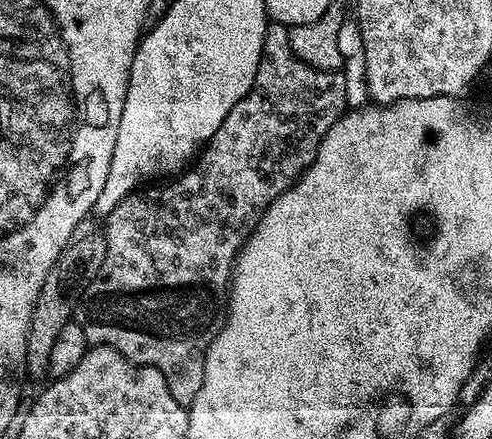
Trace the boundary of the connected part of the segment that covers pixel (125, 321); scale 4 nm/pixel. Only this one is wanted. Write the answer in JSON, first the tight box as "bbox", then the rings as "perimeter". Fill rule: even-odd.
{"bbox":[74,23,347,406],"perimeter":[[[269,23],[268,33],[262,46],[261,63],[252,83],[252,90],[237,102],[234,110],[230,110],[230,114],[226,114],[222,126],[218,126],[218,130],[204,145],[195,163],[179,173],[171,182],[161,183],[164,184],[161,188],[148,186],[143,190],[131,192],[126,198],[122,198],[122,202],[118,202],[118,206],[114,206],[114,210],[103,221],[104,233],[106,234],[106,258],[102,262],[102,270],[80,295],[80,302],[76,305],[74,313],[75,323],[82,326],[89,345],[113,348],[118,350],[118,354],[122,354],[135,364],[145,364],[158,369],[166,378],[166,386],[170,386],[170,394],[174,394],[174,402],[185,406],[192,405],[194,398],[198,398],[198,390],[202,390],[204,356],[214,342],[216,335],[220,333],[220,327],[226,319],[226,309],[230,299],[230,277],[236,263],[236,257],[240,255],[240,250],[244,246],[244,241],[256,229],[265,210],[286,189],[292,187],[299,180],[305,168],[312,165],[320,149],[322,138],[330,130],[330,126],[334,126],[334,122],[338,122],[338,118],[344,115],[347,108],[346,82],[343,71],[327,72],[311,68],[309,64],[303,64],[301,60],[296,59],[294,50],[290,46],[288,28],[283,24]]]}

